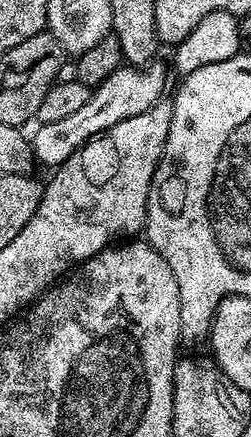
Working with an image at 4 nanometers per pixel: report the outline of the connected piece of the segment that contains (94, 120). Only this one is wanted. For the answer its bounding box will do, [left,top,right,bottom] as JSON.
[31,63,165,167]

